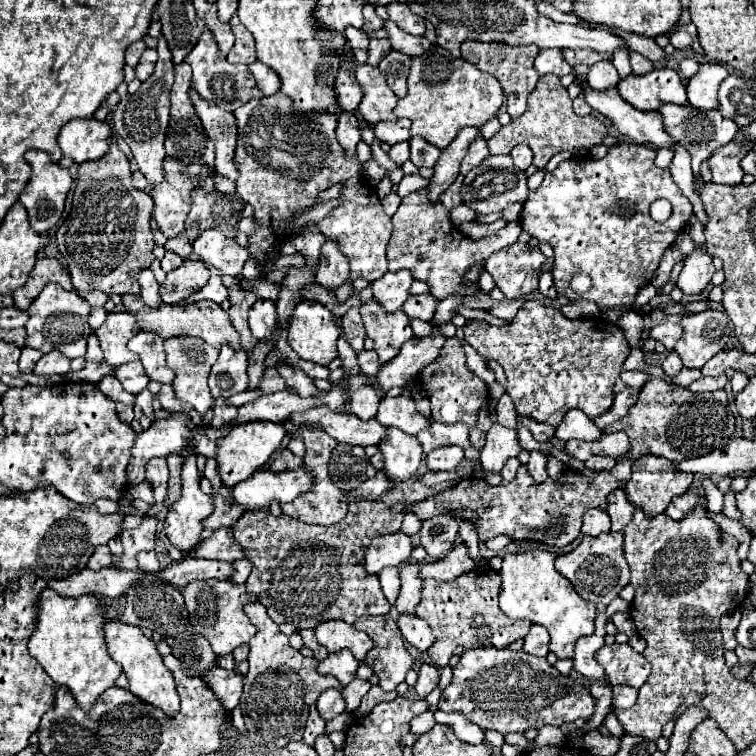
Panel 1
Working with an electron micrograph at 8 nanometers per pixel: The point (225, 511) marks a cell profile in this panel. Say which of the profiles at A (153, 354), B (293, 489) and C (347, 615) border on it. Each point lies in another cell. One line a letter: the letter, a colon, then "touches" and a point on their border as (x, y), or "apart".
A: apart
B: touches (239, 504)
C: touches (239, 517)

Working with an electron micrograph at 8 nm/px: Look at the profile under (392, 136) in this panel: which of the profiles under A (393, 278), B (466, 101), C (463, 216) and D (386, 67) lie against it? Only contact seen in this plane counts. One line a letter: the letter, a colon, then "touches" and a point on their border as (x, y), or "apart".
A: apart
B: touches (410, 122)
C: apart
D: apart

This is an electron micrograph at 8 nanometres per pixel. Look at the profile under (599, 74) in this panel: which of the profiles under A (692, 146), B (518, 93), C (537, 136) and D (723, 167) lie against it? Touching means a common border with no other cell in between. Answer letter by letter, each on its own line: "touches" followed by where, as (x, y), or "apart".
A: apart
B: apart
C: apart
D: apart

